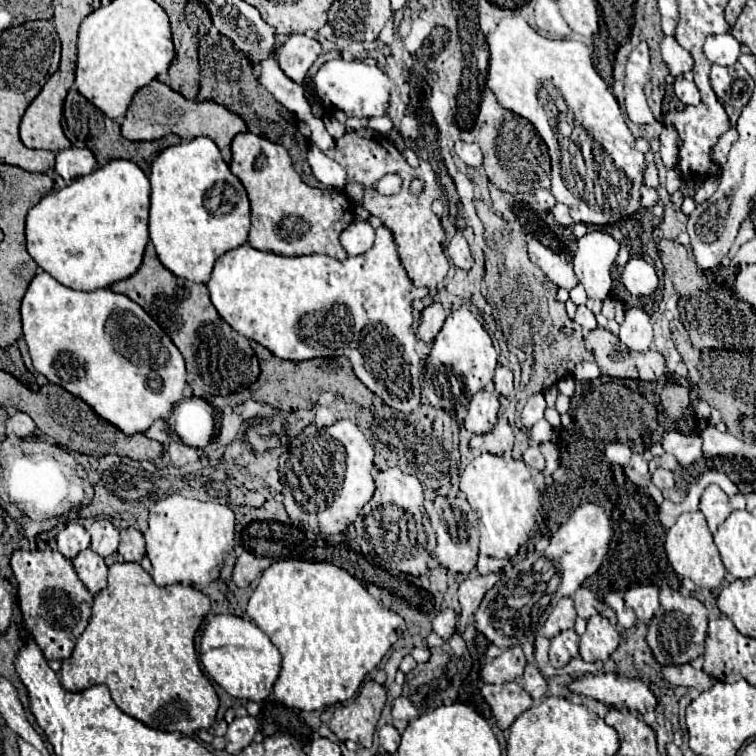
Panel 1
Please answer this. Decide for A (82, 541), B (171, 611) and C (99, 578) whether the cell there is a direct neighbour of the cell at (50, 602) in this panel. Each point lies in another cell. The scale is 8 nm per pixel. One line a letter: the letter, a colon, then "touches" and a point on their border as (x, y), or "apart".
A: touches (63, 554)
B: touches (83, 630)
C: touches (79, 578)

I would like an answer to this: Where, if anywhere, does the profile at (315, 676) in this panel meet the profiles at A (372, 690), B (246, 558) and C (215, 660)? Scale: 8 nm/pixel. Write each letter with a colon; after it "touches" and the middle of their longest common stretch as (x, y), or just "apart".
A: touches (356, 693)
B: touches (263, 571)
C: touches (275, 647)

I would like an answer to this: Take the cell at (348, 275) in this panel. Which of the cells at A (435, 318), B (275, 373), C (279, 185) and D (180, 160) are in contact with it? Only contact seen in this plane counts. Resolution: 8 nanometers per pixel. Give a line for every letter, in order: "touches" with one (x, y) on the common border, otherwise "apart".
A: touches (416, 332)
B: touches (319, 357)
C: touches (296, 255)
D: touches (222, 255)

